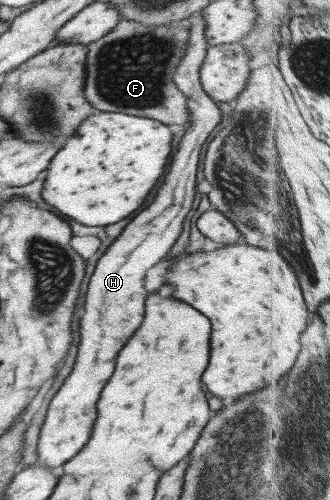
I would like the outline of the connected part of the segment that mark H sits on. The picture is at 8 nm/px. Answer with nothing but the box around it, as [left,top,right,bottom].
[36,16,221,469]

